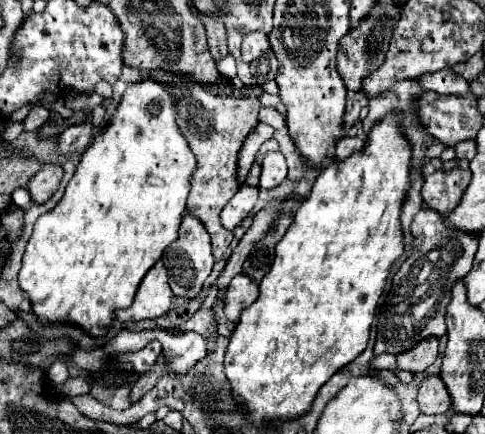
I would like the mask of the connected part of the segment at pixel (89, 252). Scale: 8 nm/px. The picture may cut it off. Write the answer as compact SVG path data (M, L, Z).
M151 79L129 85L113 119L85 151L63 199L53 211L37 219L27 243L19 285L31 301L37 321L43 325L75 325L91 337L103 337L111 329L115 311L133 303L141 279L177 239L193 171L195 157L175 123L175 105L169 91Z

